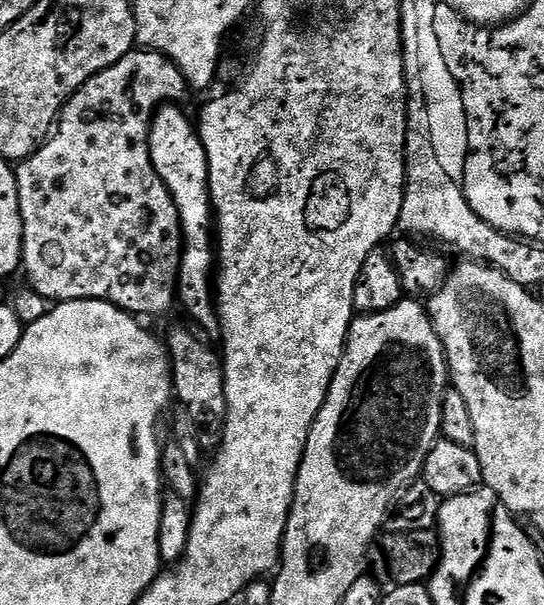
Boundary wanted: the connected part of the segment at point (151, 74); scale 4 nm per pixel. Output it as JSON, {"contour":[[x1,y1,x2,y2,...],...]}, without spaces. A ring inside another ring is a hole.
{"contour":[[134,50,115,62,115,66,105,68,99,74,92,76,80,90,73,93,61,110,61,115,55,125,55,131,42,144,38,152,28,160,20,161,16,165,17,189,19,190,19,210,23,222,23,250,21,263,23,273,29,279,29,284,45,300,49,302,64,302,67,300,106,300,117,308,122,308,138,318,144,316,161,316,169,307,175,304,177,292,177,270,181,262,182,234,180,216,176,210,172,194,159,178,149,153,149,127,153,115,162,104,181,102,185,95,190,95,189,84,183,74,162,52,148,50]]}

